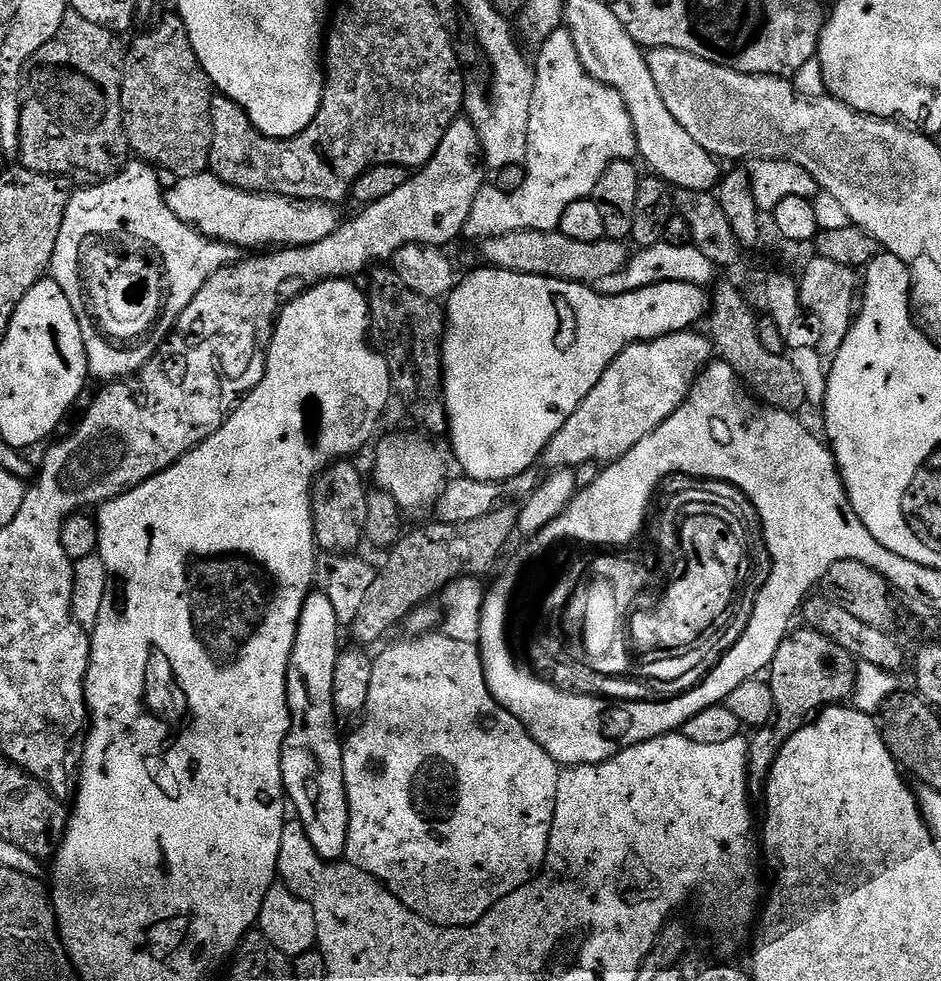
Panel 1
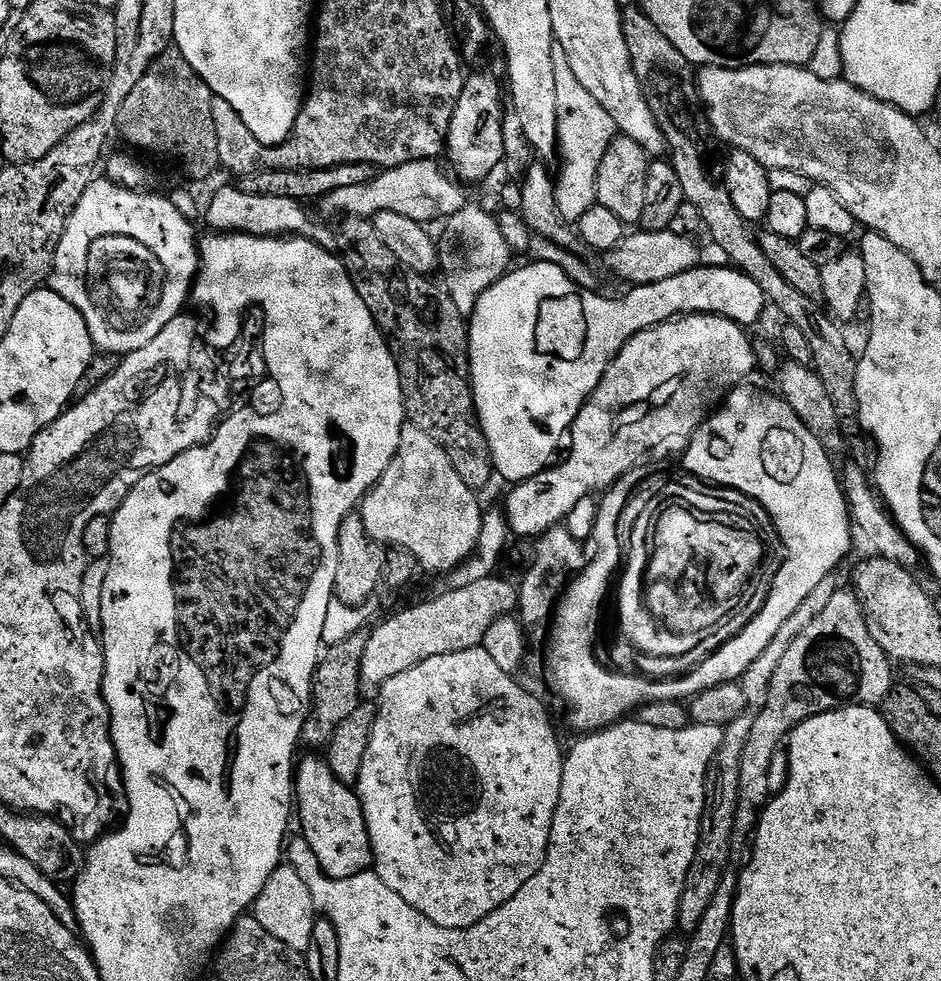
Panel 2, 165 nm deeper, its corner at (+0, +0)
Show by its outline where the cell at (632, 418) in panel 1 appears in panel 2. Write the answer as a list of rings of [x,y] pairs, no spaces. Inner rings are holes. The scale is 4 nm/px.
[[[682,316],[630,337],[577,414],[570,429],[572,449],[568,452],[568,460],[553,463],[534,478],[521,480],[505,498],[502,511],[508,522],[508,532],[535,538],[552,527],[563,525],[577,502],[595,497],[625,479],[629,475],[627,472],[632,467],[635,469],[651,448],[679,436],[691,437],[724,397],[733,388],[743,385],[752,371],[757,371],[753,341],[748,341],[744,332],[747,331],[741,325],[725,316]]]

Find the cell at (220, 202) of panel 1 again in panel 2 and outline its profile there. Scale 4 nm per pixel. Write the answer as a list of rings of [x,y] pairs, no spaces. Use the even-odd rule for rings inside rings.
[[[419,160],[385,168],[377,171],[376,177],[370,182],[362,182],[362,186],[334,190],[319,201],[318,207],[324,212],[340,212],[341,217],[374,218],[383,212],[402,214],[402,218],[414,218],[414,222],[431,225],[431,220],[436,220],[439,216],[447,218],[458,214],[469,203],[468,196],[464,193],[465,185],[449,175],[445,165],[441,164],[436,160]]]

